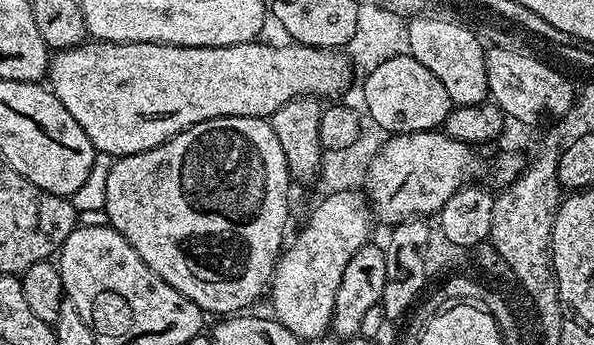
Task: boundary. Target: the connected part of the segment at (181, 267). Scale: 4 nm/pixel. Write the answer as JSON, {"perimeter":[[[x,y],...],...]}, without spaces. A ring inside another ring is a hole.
{"perimeter":[[[233,116],[232,118],[210,118],[204,122],[193,124],[189,129],[182,130],[179,134],[174,134],[168,142],[162,142],[157,148],[149,148],[145,152],[136,154],[124,154],[116,157],[115,162],[107,170],[107,179],[103,182],[103,202],[102,209],[107,212],[107,221],[113,229],[181,296],[193,300],[200,310],[208,315],[215,316],[235,316],[246,306],[251,306],[259,297],[264,297],[268,289],[271,276],[275,272],[275,263],[278,262],[281,251],[285,246],[283,233],[287,230],[287,193],[291,190],[293,179],[287,170],[285,152],[281,148],[281,140],[277,140],[277,132],[273,132],[270,121],[267,118],[250,118],[249,116]]]}

